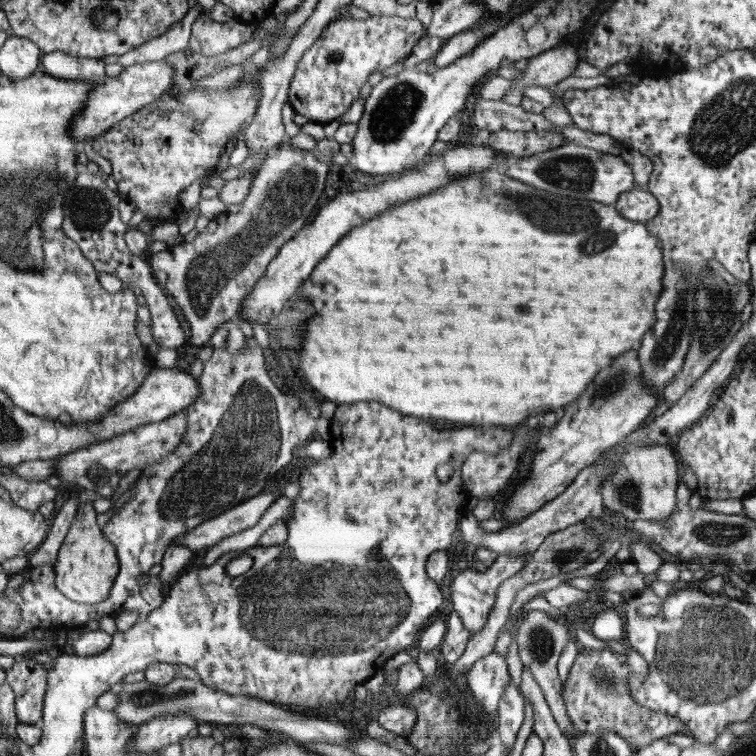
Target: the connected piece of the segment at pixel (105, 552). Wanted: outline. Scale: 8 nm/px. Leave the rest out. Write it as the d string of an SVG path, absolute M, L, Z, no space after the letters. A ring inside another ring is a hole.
M92 501L79 506L66 539L53 565L56 589L81 607L106 601L110 597L110 590L113 590L114 578L118 575L119 559L116 558L117 548L102 536L96 524L96 510Z

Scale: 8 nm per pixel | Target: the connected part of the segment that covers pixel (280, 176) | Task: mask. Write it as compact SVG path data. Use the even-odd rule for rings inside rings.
M286 139L280 145L275 147L274 150L268 152L266 159L262 160L262 163L255 169L254 178L251 181L248 196L246 196L244 201L241 202L242 210L236 213L230 212L216 215L213 219L209 220L208 225L204 228L204 230L202 230L202 233L196 235L196 239L193 242L185 243L180 240L177 243L172 243L166 250L160 251L149 258L149 264L153 272L155 270L164 270L167 274L165 290L170 296L172 296L172 298L174 298L174 300L176 300L178 306L180 306L180 310L184 312L186 322L190 324L190 344L192 344L192 346L206 346L206 344L210 342L212 334L218 330L218 326L220 326L220 324L224 324L226 320L234 319L236 315L239 314L240 309L242 309L242 301L246 300L246 295L252 293L254 285L261 280L262 276L265 276L269 262L277 256L281 250L281 247L286 245L286 242L289 242L292 238L294 238L294 236L298 233L298 230L300 230L304 224L308 224L308 218L312 216L312 212L314 212L314 208L316 208L316 204L318 204L318 200L320 200L320 196L322 196L324 188L326 188L324 184L326 184L328 170L330 170L330 166L328 166L328 164L320 164L320 160L316 158L312 150L309 151L296 148L296 146L293 146L290 141Z

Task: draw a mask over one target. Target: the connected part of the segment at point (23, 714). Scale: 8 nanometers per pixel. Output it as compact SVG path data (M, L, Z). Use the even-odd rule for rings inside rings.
M27 656L6 670L8 684L16 692L16 714L22 723L39 724L42 721L48 668Z

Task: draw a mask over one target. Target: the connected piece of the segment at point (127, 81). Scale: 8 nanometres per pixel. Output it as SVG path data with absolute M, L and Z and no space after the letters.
M166 58L162 59L157 62L144 62L128 66L118 76L107 77L103 83L99 83L90 91L90 97L86 99L82 113L76 113L76 117L70 121L72 136L76 138L80 147L86 140L92 140L94 136L97 137L108 131L124 117L128 117L134 111L158 100L164 91L171 88L173 69L165 62Z

